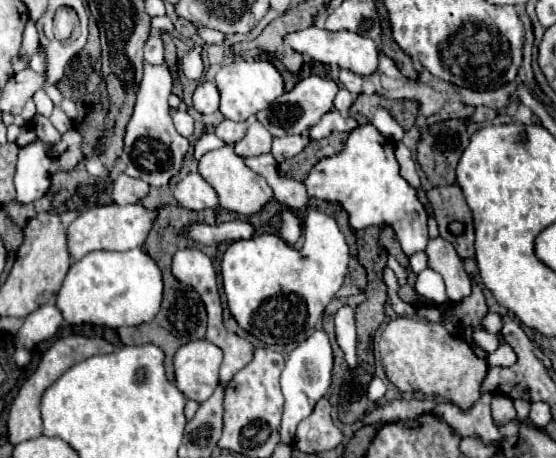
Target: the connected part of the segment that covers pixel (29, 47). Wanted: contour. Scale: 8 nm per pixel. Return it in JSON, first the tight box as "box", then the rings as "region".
{"box":[20,20,38,54],"region":[[[30,20],[26,24],[26,30],[24,30],[24,42],[22,42],[20,54],[34,54],[36,52],[36,46],[38,46],[38,32],[36,32],[34,22]]]}

